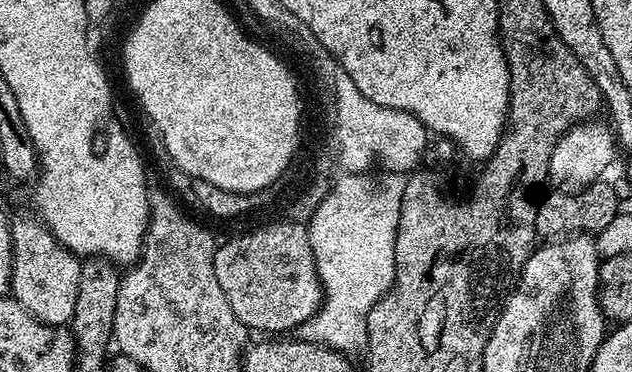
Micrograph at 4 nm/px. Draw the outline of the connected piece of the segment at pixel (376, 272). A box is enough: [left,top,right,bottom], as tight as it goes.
[297,174,399,354]

